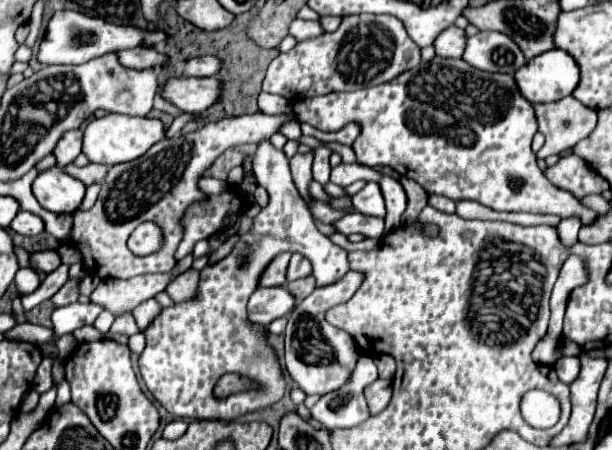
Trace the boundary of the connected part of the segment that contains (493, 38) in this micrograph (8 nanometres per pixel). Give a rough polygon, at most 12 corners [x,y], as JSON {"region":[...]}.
{"region":[[500,31],[468,37],[462,59],[510,75],[526,63]]}

